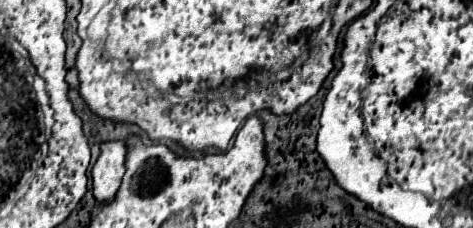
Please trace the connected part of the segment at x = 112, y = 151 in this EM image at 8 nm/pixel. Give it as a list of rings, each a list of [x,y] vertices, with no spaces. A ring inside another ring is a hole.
[[[123,142],[101,144],[101,156],[91,170],[93,194],[99,204],[111,204],[115,200],[125,174],[125,154],[127,150]]]

